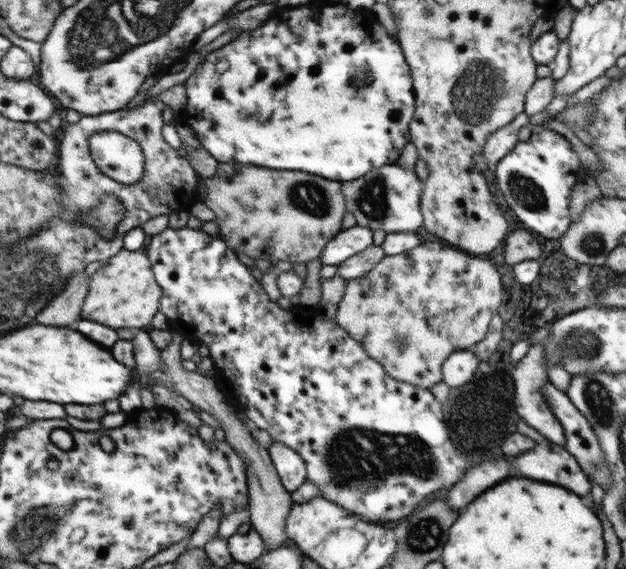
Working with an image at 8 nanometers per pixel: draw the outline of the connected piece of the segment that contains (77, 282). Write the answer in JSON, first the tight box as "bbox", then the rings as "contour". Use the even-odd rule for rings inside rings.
{"bbox":[38,272,91,326],"contour":[[[87,272],[74,274],[69,288],[64,288],[62,294],[52,302],[46,310],[40,312],[38,320],[47,326],[69,326],[83,318],[83,306],[89,296],[91,280]],[[67,290],[67,292],[65,292]]]}

